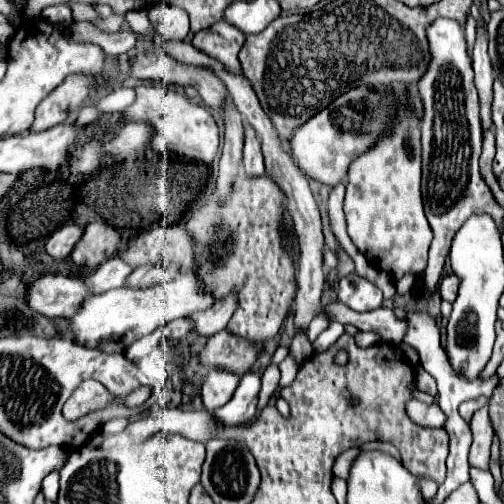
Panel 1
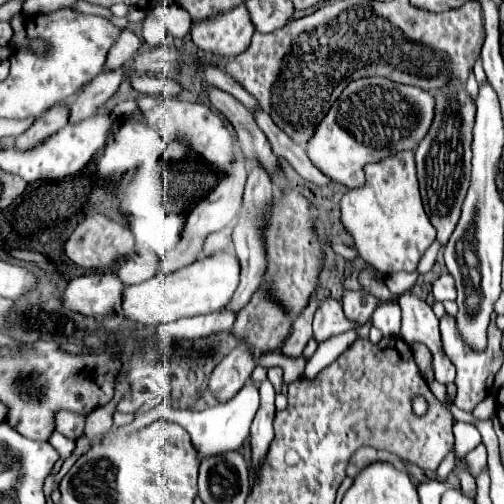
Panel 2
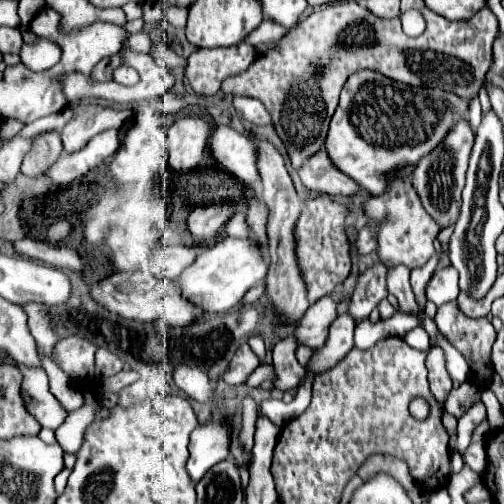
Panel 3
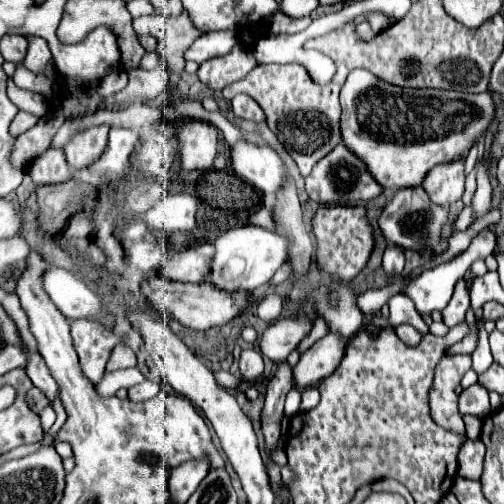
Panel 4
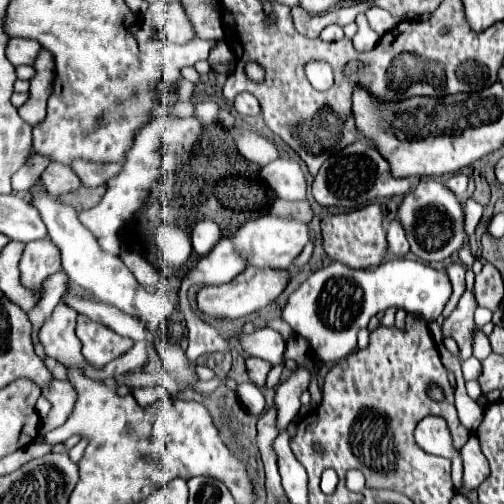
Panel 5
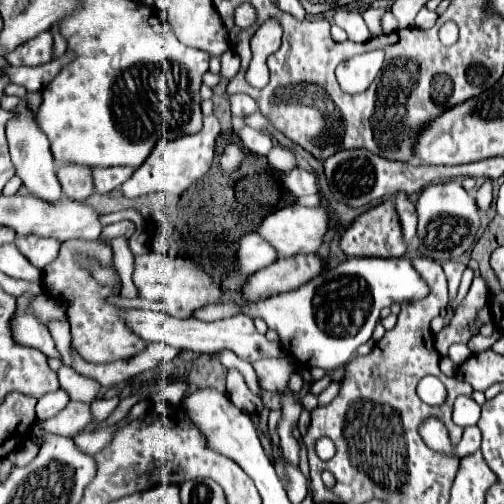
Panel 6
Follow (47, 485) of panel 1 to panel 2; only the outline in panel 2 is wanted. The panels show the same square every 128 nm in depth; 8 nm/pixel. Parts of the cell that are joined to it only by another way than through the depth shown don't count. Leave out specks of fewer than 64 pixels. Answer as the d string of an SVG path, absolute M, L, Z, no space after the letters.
M52 432L52 436L48 438L48 442L60 452L60 458L62 458L62 460L66 460L66 458L72 454L72 450L74 450L74 442L72 442L70 438L58 434L58 432Z

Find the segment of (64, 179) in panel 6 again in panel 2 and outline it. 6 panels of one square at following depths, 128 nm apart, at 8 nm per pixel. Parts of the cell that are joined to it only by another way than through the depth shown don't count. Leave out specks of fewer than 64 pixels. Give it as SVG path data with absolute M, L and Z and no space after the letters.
M64 106L50 108L24 134L20 134L16 138L16 148L20 148L22 152L32 150L38 144L42 144L44 140L48 140L50 136L54 136L56 132L60 132L64 128L64 124L68 124L68 110Z

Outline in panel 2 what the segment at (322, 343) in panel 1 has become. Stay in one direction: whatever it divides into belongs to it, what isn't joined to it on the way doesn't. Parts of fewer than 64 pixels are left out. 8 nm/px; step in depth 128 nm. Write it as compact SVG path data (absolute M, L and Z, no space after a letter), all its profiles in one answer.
M348 330L342 332L340 336L332 336L332 340L326 340L324 344L318 344L318 350L314 352L314 356L308 360L306 370L302 376L306 376L306 380L314 380L328 364L332 364L354 340L358 338L356 330Z

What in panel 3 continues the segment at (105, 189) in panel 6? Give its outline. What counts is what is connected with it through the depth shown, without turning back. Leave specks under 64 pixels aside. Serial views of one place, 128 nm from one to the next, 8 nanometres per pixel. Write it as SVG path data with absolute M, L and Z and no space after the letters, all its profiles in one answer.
M80 106L74 110L76 116L62 130L62 144L66 154L74 154L88 144L98 132L108 128L120 128L128 120L126 112L116 112L100 106Z

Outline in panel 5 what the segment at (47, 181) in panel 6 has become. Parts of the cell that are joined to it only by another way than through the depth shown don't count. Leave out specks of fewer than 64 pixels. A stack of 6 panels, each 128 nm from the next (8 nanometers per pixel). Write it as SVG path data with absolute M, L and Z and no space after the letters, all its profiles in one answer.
M40 180L30 188L30 196L32 196L32 204L38 208L42 220L44 220L44 224L48 228L48 238L62 252L62 270L66 272L70 282L90 290L100 302L112 304L112 306L120 308L122 312L140 316L140 320L148 320L148 324L152 324L152 328L156 328L156 332L160 328L164 328L164 320L174 314L174 306L170 302L158 298L156 294L146 292L136 282L132 272L124 266L124 262L118 256L106 254L98 246L98 242L92 236L92 232L80 224L78 212L70 204L62 202L60 198L52 196L50 192L46 192L44 184Z

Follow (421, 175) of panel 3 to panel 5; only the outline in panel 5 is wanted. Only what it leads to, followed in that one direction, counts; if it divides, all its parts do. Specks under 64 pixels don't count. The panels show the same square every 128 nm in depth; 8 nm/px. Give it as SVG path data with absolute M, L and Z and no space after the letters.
M456 174L456 176L446 178L444 184L448 184L448 188L452 188L452 192L456 192L456 196L462 196L462 192L466 192L466 188L468 188L468 176Z

